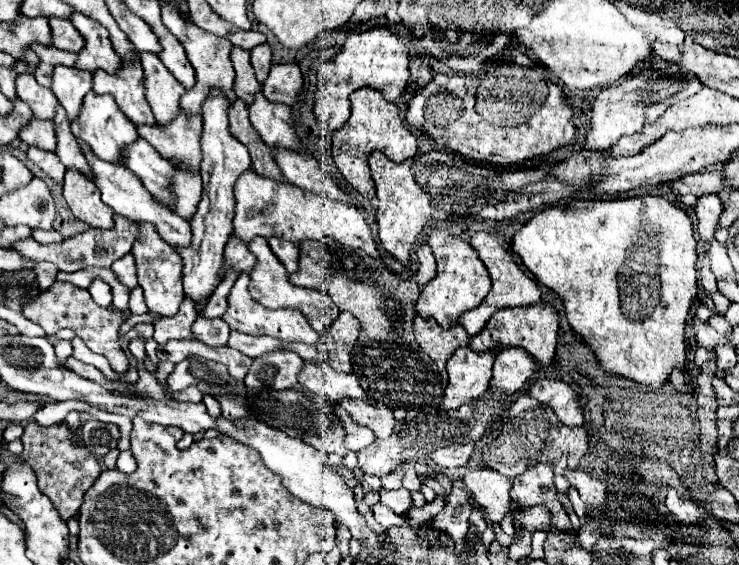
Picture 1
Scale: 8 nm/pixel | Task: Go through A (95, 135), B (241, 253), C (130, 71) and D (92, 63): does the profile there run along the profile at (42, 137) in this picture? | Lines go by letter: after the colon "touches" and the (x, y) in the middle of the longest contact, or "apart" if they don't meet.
A: apart
B: apart
C: apart
D: apart

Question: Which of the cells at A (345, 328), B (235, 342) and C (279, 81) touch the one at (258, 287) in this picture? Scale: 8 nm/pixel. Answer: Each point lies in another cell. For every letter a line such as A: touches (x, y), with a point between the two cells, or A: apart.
A: touches (331, 324)
B: apart
C: apart

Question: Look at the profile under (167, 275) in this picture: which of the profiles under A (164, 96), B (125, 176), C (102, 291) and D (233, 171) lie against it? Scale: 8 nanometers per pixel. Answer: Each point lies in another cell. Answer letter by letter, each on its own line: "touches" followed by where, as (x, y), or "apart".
A: apart
B: touches (158, 233)
C: apart
D: touches (182, 271)

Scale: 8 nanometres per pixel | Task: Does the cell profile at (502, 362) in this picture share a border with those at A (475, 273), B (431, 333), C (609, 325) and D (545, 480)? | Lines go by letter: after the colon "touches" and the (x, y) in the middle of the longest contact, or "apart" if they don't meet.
A: apart
B: apart
C: apart
D: apart

